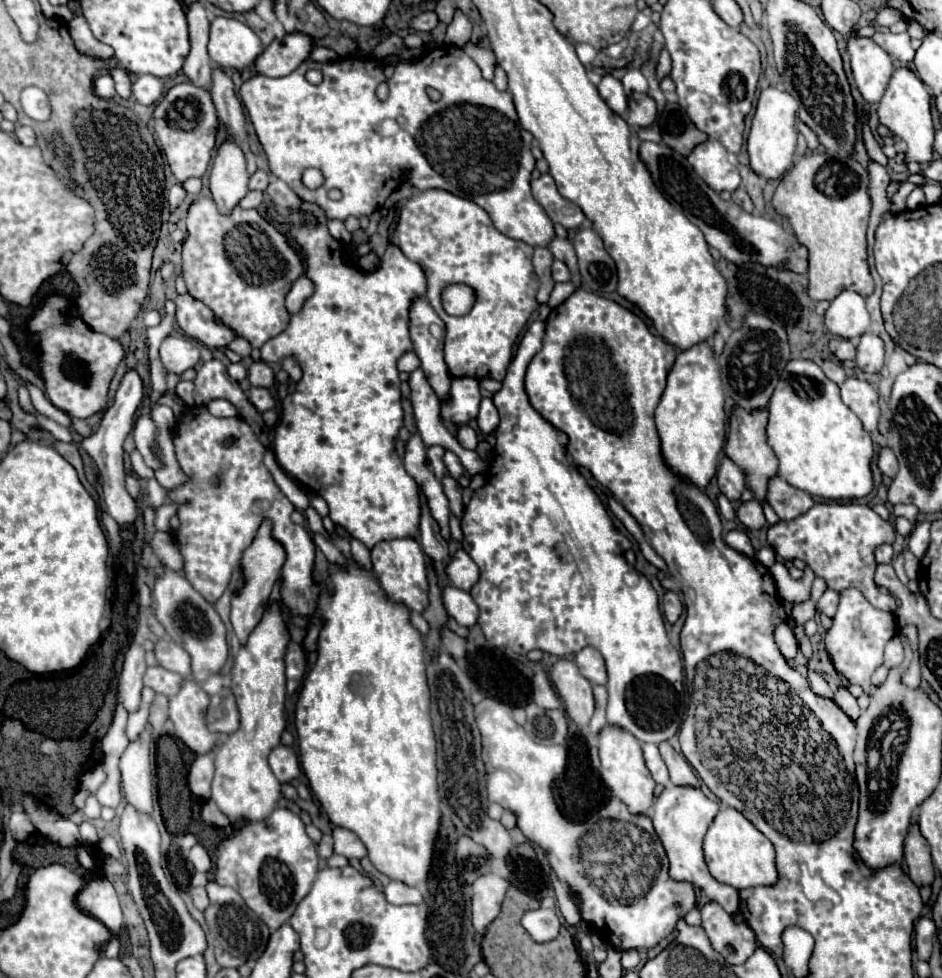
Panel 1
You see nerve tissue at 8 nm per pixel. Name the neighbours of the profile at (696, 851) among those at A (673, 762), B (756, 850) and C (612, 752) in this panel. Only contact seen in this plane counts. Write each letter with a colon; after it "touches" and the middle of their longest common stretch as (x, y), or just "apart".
A: touches (686, 786)
B: touches (706, 861)
C: touches (651, 806)

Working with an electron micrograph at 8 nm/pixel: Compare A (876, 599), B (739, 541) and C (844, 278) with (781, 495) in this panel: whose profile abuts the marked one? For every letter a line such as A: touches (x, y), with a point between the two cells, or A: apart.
A: touches (800, 515)
B: apart
C: apart

